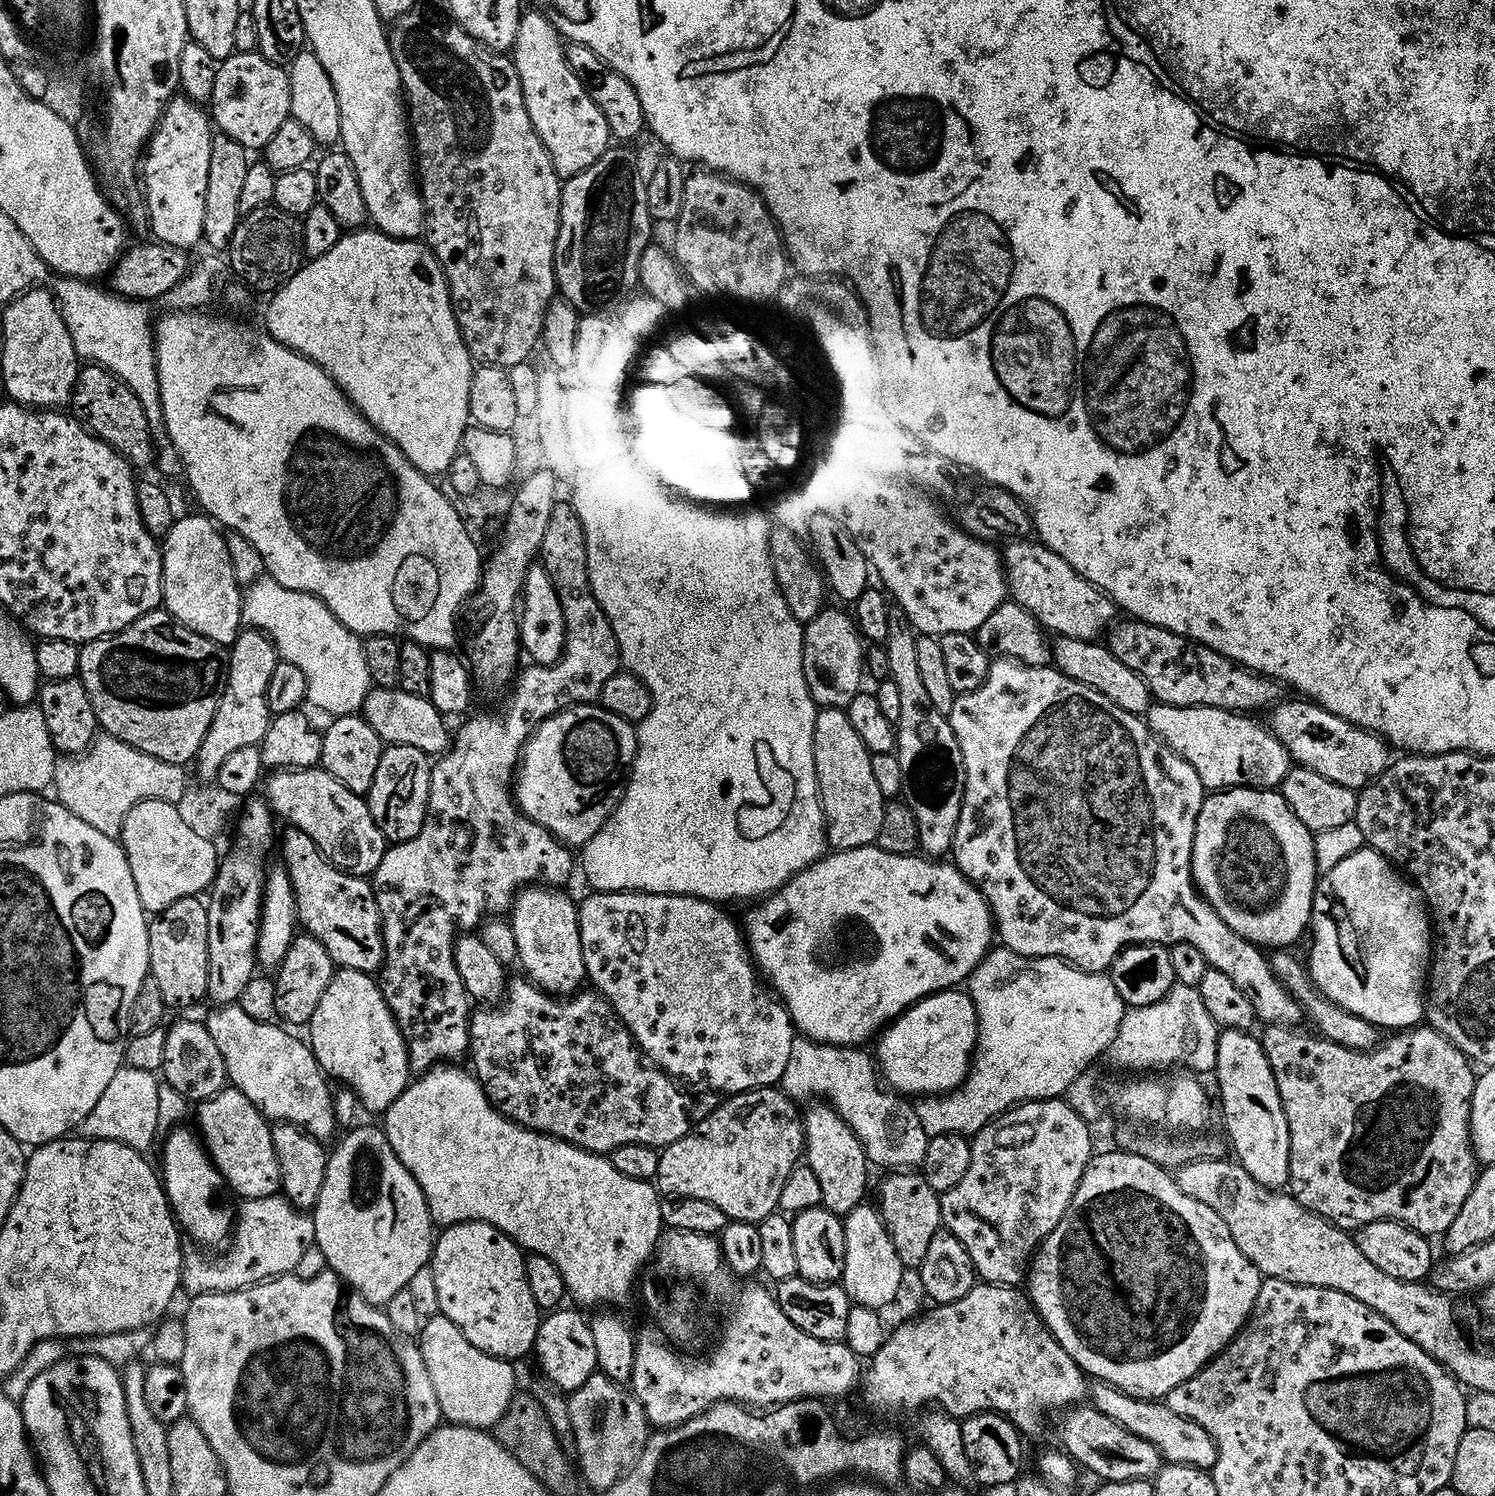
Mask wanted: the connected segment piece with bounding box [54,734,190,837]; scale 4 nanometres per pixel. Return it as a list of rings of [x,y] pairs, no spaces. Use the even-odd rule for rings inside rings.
[[[115,735],[102,736],[83,754],[57,763],[54,796],[63,808],[82,818],[82,822],[94,826],[94,830],[119,837],[127,816],[136,806],[151,800],[179,802],[188,791],[190,781],[184,777],[185,769],[181,765],[160,760],[153,753],[135,748]]]

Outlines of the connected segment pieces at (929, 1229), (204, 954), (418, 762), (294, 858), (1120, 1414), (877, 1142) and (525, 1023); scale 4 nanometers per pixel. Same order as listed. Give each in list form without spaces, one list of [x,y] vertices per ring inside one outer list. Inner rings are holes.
[[[892,1174],[888,1181],[880,1188],[880,1200],[884,1203],[882,1207],[883,1221],[890,1233],[890,1240],[896,1245],[896,1251],[905,1262],[911,1260],[923,1261],[928,1255],[928,1247],[936,1232],[942,1228],[942,1213],[940,1210],[941,1197],[928,1185],[928,1181],[920,1174]]]
[[[187,896],[178,902],[167,905],[160,917],[151,921],[148,933],[150,942],[146,946],[146,964],[152,967],[151,979],[158,986],[165,1005],[169,1009],[179,1004],[188,1004],[191,1000],[200,1000],[204,991],[210,988],[208,962],[208,904],[203,899]]]
[[[398,744],[384,749],[384,757],[376,771],[376,781],[366,797],[372,816],[392,842],[412,840],[423,830],[428,816],[428,799],[431,794],[433,761],[414,746]]]
[[[292,828],[289,833],[284,840],[284,860],[288,863],[287,875],[294,889],[298,916],[312,927],[309,928],[311,935],[323,938],[339,967],[363,971],[367,950],[381,953],[384,947],[386,921],[377,900],[377,889],[369,879],[341,871],[320,853],[310,834],[302,834],[297,828]],[[340,932],[346,936],[340,936]]]
[[[1106,1384],[1098,1387],[1097,1392],[1096,1389],[1094,1392],[1094,1407],[1124,1429],[1130,1430],[1136,1437],[1154,1445],[1165,1461],[1175,1465],[1192,1465],[1193,1468],[1203,1470],[1213,1467],[1216,1444],[1212,1441],[1212,1436],[1202,1430],[1202,1426],[1173,1414],[1165,1403],[1132,1398]]]
[[[807,1038],[797,1039],[792,1047],[790,1062],[782,1081],[785,1093],[797,1101],[807,1096],[825,1096],[827,1103],[835,1108],[858,1134],[864,1152],[869,1161],[880,1168],[888,1170],[912,1170],[923,1165],[930,1139],[927,1132],[915,1119],[908,1116],[896,1116],[896,1108],[887,1096],[887,1091],[880,1092],[876,1080],[868,1072],[855,1072],[852,1060],[844,1056],[845,1049],[835,1044],[818,1044]]]
[[[516,980],[513,984],[511,981],[507,985],[506,995],[499,1006],[492,1006],[484,1010],[488,1012],[473,1011],[470,1016],[470,1048],[473,1053],[476,1051],[477,1069],[475,1068],[475,1071],[478,1073],[480,1083],[484,1085],[485,1092],[493,1101],[499,1102],[505,1109],[508,1109],[515,1106],[516,1096],[521,1096],[524,1100],[532,1100],[530,1121],[528,1122],[533,1131],[555,1136],[557,1139],[575,1144],[575,1146],[584,1148],[596,1155],[609,1155],[619,1148],[631,1145],[630,1137],[638,1126],[640,1126],[638,1138],[646,1140],[646,1130],[649,1130],[653,1133],[655,1145],[660,1148],[667,1147],[673,1140],[680,1140],[686,1134],[686,1127],[684,1128],[679,1118],[685,1116],[687,1109],[682,1105],[682,1098],[678,1096],[678,1092],[674,1091],[677,1081],[663,1071],[645,1063],[639,1045],[633,1039],[632,1033],[621,1023],[619,1016],[604,997],[600,996],[599,993],[586,990],[577,993],[572,999],[563,1000],[545,992],[542,988],[537,988],[531,982],[521,980]]]

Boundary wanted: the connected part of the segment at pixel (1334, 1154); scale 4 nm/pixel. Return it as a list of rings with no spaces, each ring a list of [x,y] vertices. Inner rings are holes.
[[[1420,1026],[1409,1031],[1408,1040],[1392,1040],[1385,1048],[1377,1047],[1375,1050],[1345,1048],[1343,1044],[1334,1044],[1327,1038],[1319,1038],[1320,1040],[1285,1039],[1283,1044],[1287,1049],[1286,1054],[1278,1054],[1276,1051],[1269,1053],[1277,1078],[1277,1090],[1280,1092],[1286,1120],[1289,1123],[1289,1162],[1291,1183],[1294,1186],[1296,1184],[1295,1199],[1299,1200],[1301,1206],[1307,1208],[1309,1212],[1323,1220],[1329,1220],[1331,1224],[1349,1234],[1355,1233],[1367,1224],[1376,1224],[1379,1220],[1396,1220],[1408,1228],[1413,1228],[1422,1236],[1440,1238],[1454,1226],[1463,1203],[1475,1188],[1478,1161],[1472,1147],[1472,1099],[1478,1076],[1477,1073],[1472,1073],[1473,1065],[1468,1057],[1443,1032],[1435,1027],[1432,1027],[1433,1029],[1424,1027]]]

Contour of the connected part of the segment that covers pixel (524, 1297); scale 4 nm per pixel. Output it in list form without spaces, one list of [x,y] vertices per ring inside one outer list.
[[[469,1220],[462,1224],[454,1224],[443,1229],[444,1233],[435,1241],[436,1253],[432,1256],[432,1265],[430,1271],[432,1273],[432,1284],[436,1288],[436,1302],[439,1311],[450,1322],[454,1322],[460,1327],[460,1333],[471,1342],[474,1346],[478,1346],[483,1352],[489,1352],[492,1356],[498,1356],[501,1360],[516,1362],[519,1356],[529,1355],[536,1345],[536,1338],[539,1334],[542,1321],[542,1309],[536,1303],[536,1295],[532,1293],[532,1287],[528,1285],[528,1275],[526,1274],[526,1266],[524,1261],[526,1253],[516,1241],[511,1240],[501,1228],[494,1227],[493,1224],[488,1224],[484,1220]]]

